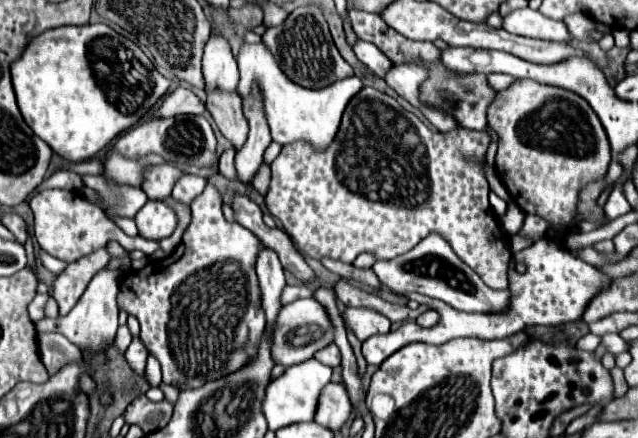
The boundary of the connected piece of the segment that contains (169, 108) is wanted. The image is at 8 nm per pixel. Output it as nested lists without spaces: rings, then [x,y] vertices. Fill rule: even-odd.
[[[177,87],[173,93],[169,93],[161,107],[155,111],[157,117],[171,117],[171,115],[201,115],[205,113],[205,103],[189,89],[189,87]]]

